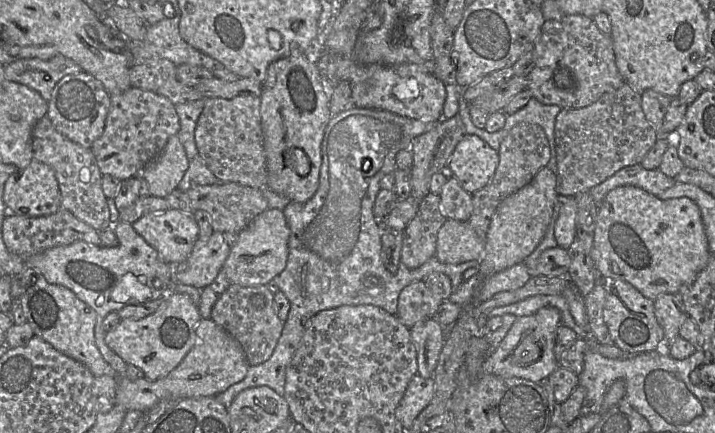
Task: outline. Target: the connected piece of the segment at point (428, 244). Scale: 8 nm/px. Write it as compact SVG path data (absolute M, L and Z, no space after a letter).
M429 192L403 231L401 262L416 269L436 256L437 234L447 218L440 211L440 197Z

